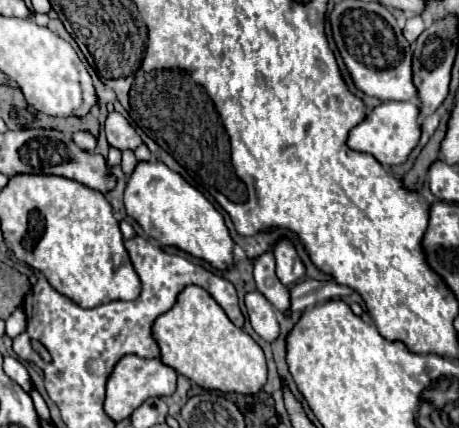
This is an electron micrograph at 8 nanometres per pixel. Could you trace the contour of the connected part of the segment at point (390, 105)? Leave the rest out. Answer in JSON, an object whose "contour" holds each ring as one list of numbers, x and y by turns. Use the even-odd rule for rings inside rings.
{"contour":[[384,101,378,107,374,107,362,123,358,123,350,133,346,145,352,151,370,153,376,157,378,163,392,167,400,165,408,159,410,151,416,147,420,139,420,125,418,125,418,105,412,101]]}

